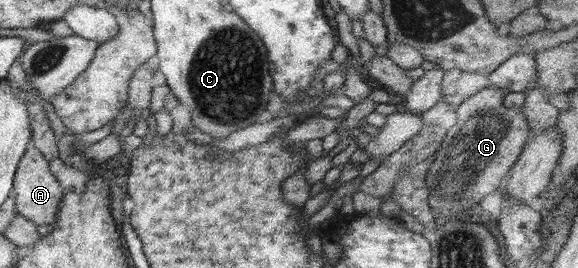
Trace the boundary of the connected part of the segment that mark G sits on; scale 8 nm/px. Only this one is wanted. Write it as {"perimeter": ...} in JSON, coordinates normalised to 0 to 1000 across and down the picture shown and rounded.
{"perimeter":[[[846,321],[804,369],[794,403],[789,403],[792,448],[770,496],[765,534],[753,563],[753,597],[735,657],[742,765],[760,825],[796,813],[799,780],[815,776],[818,761],[832,754],[843,724],[869,701],[886,619],[898,590],[915,519],[915,466],[908,429],[901,422],[901,403],[877,407],[870,392],[870,369],[877,351],[877,332]]]}

